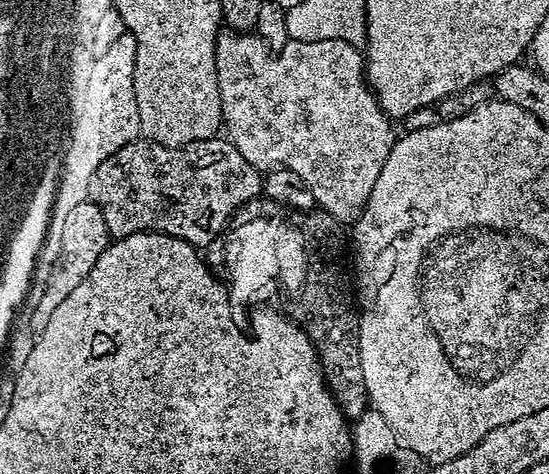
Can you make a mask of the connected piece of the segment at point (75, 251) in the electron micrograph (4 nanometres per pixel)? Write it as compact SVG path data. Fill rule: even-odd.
M88 200L71 209L62 233L61 252L53 264L53 272L50 273L45 292L42 293L42 299L36 306L30 307L29 310L32 331L43 330L45 324L49 324L49 316L53 316L53 311L61 305L61 300L65 300L65 296L69 296L69 292L73 292L73 288L77 288L77 284L81 284L81 280L85 280L85 276L93 272L93 264L97 264L101 252L108 244L109 235L105 228L105 216L101 216L101 208L97 208L97 204Z

